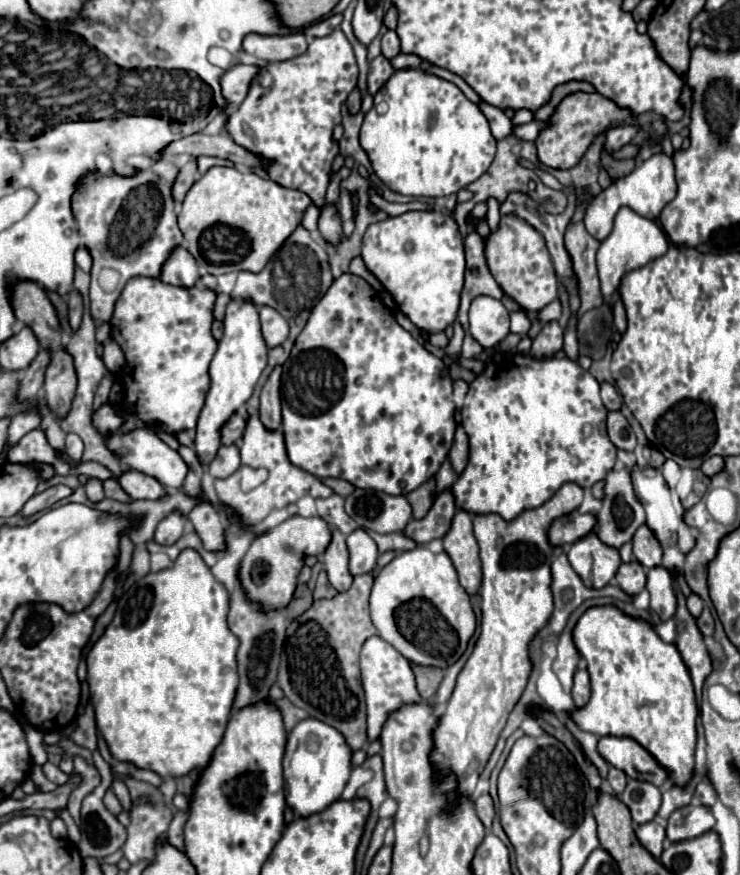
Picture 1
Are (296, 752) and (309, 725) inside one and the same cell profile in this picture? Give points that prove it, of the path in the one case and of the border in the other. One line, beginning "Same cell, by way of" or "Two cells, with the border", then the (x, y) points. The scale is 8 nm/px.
Same cell, by way of (299, 753)

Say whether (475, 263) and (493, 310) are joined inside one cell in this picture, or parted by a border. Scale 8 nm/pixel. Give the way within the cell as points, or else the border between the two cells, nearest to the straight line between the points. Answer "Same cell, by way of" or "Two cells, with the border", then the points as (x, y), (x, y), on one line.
Two cells, with the border (467, 330), (469, 326), (468, 312), (475, 297), (488, 295), (488, 297), (501, 300)

